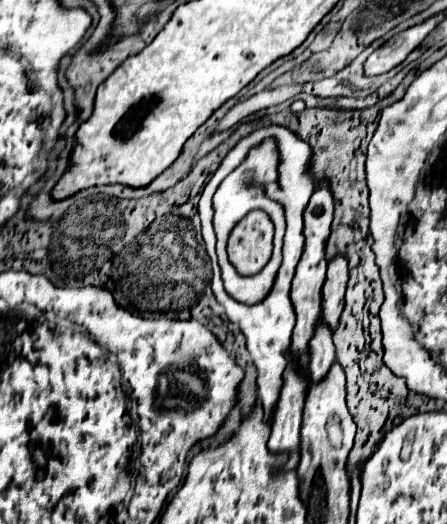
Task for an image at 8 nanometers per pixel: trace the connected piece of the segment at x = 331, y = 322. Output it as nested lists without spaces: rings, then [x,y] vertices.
[[[344,256],[328,262],[326,280],[322,286],[322,316],[328,320],[328,328],[336,328],[344,310],[344,292],[348,280],[348,262]]]

